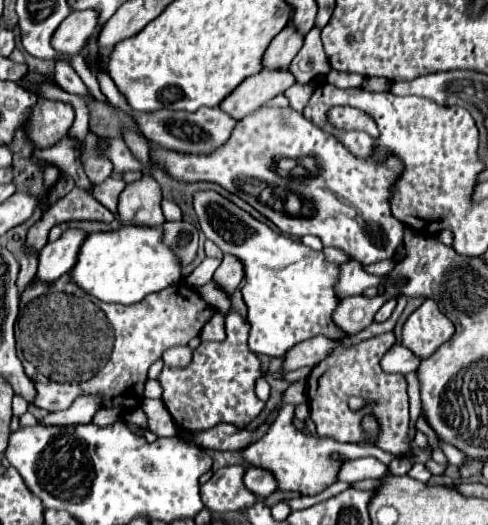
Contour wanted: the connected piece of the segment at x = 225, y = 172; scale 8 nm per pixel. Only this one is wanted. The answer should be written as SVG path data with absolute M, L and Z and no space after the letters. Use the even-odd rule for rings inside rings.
M260 108L258 112L242 118L234 128L230 140L208 156L198 154L178 154L172 150L156 150L152 152L152 164L162 164L166 172L184 182L216 182L222 188L236 192L242 200L246 200L252 208L264 214L270 222L278 226L278 230L292 238L302 238L306 234L318 236L324 246L338 248L346 252L352 260L368 266L378 260L392 258L402 246L402 228L404 224L396 220L390 212L388 198L394 182L402 172L402 164L398 158L388 158L384 164L376 164L370 160L360 160L352 156L334 136L322 132L312 122L308 122L300 112L292 108ZM296 194L300 200L298 214L290 214L286 210L288 196Z

